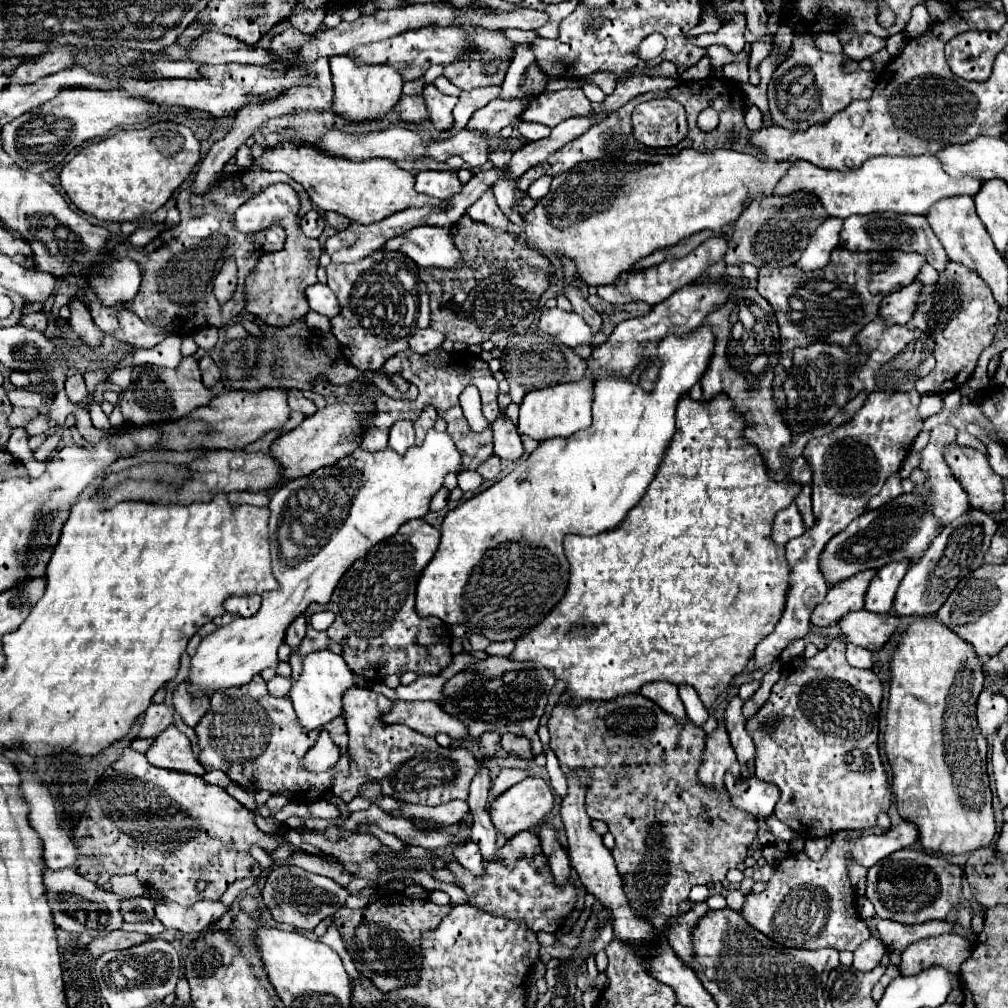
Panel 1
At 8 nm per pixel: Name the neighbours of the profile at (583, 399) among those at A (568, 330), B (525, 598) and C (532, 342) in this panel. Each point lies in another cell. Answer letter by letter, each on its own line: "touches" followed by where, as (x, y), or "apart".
A: apart
B: touches (577, 430)
C: touches (551, 386)

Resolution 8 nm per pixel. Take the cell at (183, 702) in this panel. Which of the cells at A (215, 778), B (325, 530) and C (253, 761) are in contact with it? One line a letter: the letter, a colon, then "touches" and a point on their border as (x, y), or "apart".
A: apart
B: touches (193, 696)
C: touches (205, 712)

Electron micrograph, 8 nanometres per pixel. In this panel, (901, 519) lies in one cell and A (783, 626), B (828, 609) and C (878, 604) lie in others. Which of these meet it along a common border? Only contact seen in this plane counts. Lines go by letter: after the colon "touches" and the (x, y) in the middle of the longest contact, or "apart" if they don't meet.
A: touches (828, 542)
B: touches (852, 576)
C: touches (893, 562)

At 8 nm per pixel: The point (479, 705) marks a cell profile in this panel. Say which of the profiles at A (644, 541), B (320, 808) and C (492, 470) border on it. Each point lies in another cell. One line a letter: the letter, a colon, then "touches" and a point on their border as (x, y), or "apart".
A: touches (535, 663)
B: apart
C: apart

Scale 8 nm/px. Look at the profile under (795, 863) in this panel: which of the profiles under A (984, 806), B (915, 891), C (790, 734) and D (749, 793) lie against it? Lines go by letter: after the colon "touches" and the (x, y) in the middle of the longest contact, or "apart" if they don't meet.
A: touches (914, 824)
B: touches (887, 856)
C: touches (840, 831)
D: apart

